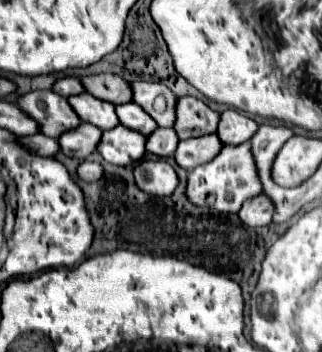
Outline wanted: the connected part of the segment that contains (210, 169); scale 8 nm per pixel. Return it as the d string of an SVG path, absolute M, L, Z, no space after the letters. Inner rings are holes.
M244 142L238 146L224 146L212 162L196 166L192 172L188 172L186 198L194 206L202 206L206 204L206 198L214 194L214 204L212 204L214 210L236 214L244 204L244 200L260 194L260 188L262 186L258 182L258 174L254 172L254 158L250 154L250 142Z

